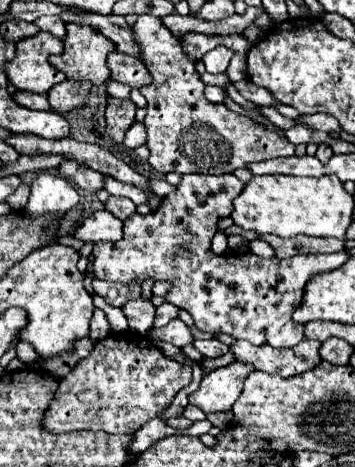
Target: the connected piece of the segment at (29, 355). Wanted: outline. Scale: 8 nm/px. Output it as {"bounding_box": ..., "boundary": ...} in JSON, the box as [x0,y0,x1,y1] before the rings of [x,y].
{"bounding_box":[16,341,38,365],"boundary":[[[18,341],[16,351],[18,351],[18,359],[20,359],[22,363],[26,363],[26,365],[30,365],[30,363],[34,363],[34,361],[38,359],[38,357],[36,357],[36,351],[34,351],[30,345],[24,345],[22,341]]]}

